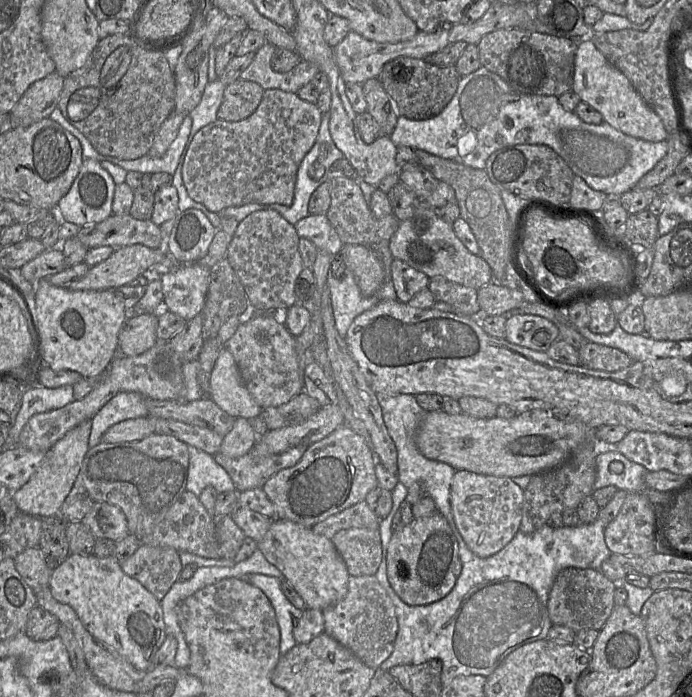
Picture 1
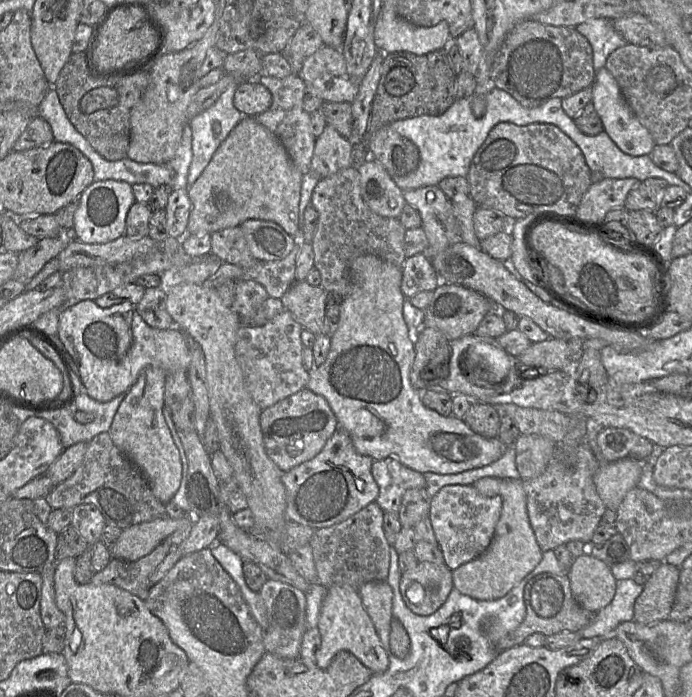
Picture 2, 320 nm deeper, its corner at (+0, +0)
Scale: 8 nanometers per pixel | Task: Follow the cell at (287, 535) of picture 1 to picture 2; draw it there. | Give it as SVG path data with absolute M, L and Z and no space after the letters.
M334 585L328 588L322 602L317 628L321 635L321 645L316 652L316 665L320 669L326 669L339 651L348 651L373 674L387 670L388 654L381 644L357 589L348 585Z

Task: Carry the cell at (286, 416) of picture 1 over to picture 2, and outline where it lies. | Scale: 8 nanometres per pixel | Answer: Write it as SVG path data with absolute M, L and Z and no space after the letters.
M304 388L263 410L260 427L268 457L285 473L321 452L339 425L328 402L322 396Z

